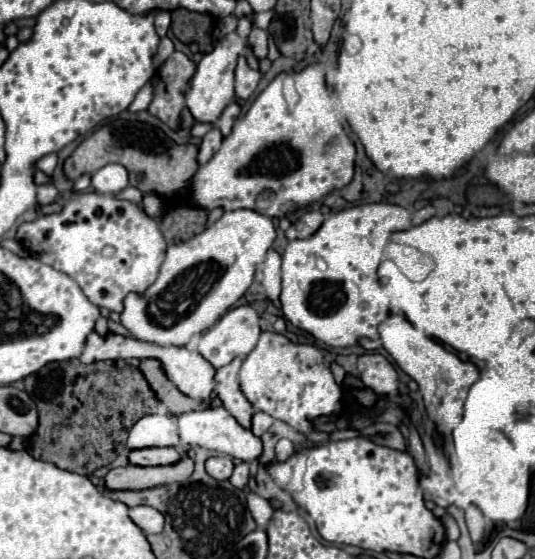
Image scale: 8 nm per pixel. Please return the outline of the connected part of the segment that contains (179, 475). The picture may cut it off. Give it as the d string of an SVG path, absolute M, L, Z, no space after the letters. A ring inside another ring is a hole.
M182 457L174 465L158 465L158 467L136 467L126 465L112 469L106 475L108 489L150 489L168 483L182 483L194 471L194 461L190 457Z

